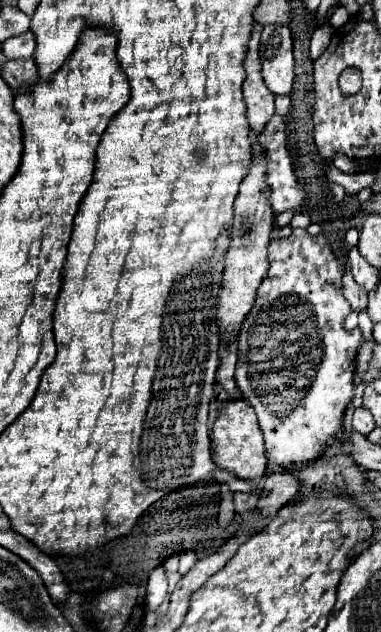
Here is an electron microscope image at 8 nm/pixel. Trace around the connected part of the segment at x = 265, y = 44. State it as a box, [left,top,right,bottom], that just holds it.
[260,25,294,95]

